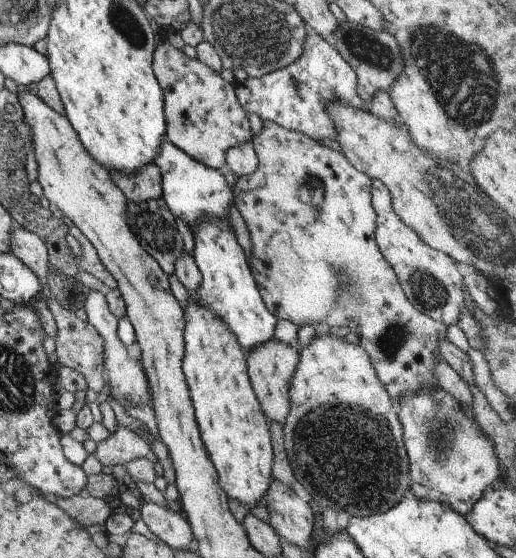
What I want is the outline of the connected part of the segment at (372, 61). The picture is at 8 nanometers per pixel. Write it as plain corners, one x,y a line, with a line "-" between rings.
346,19
335,26
330,42
354,71
357,78
356,94
368,104
376,91
382,89
388,92
391,82
403,69
403,58
394,37
384,28
375,31
364,25
350,26
348,22

